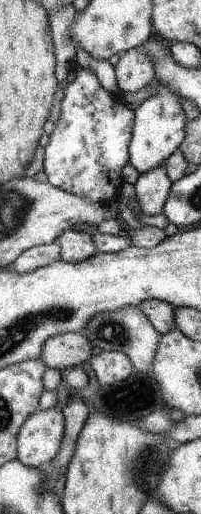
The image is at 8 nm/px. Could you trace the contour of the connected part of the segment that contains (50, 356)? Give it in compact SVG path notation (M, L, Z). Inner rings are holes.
M67 332L47 339L41 357L47 367L66 373L75 365L89 361L96 352L83 332Z

